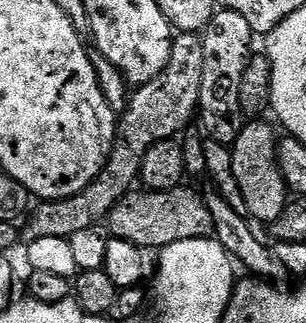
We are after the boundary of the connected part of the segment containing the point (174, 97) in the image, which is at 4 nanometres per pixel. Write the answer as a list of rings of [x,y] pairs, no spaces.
[[[199,33],[174,34],[169,61],[164,69],[138,86],[128,96],[127,106],[117,117],[115,138],[103,170],[82,191],[60,201],[44,200],[27,225],[28,242],[42,237],[70,238],[85,229],[98,226],[122,197],[136,188],[139,171],[149,147],[178,138],[196,120],[201,95],[201,75],[205,75],[205,47]]]

